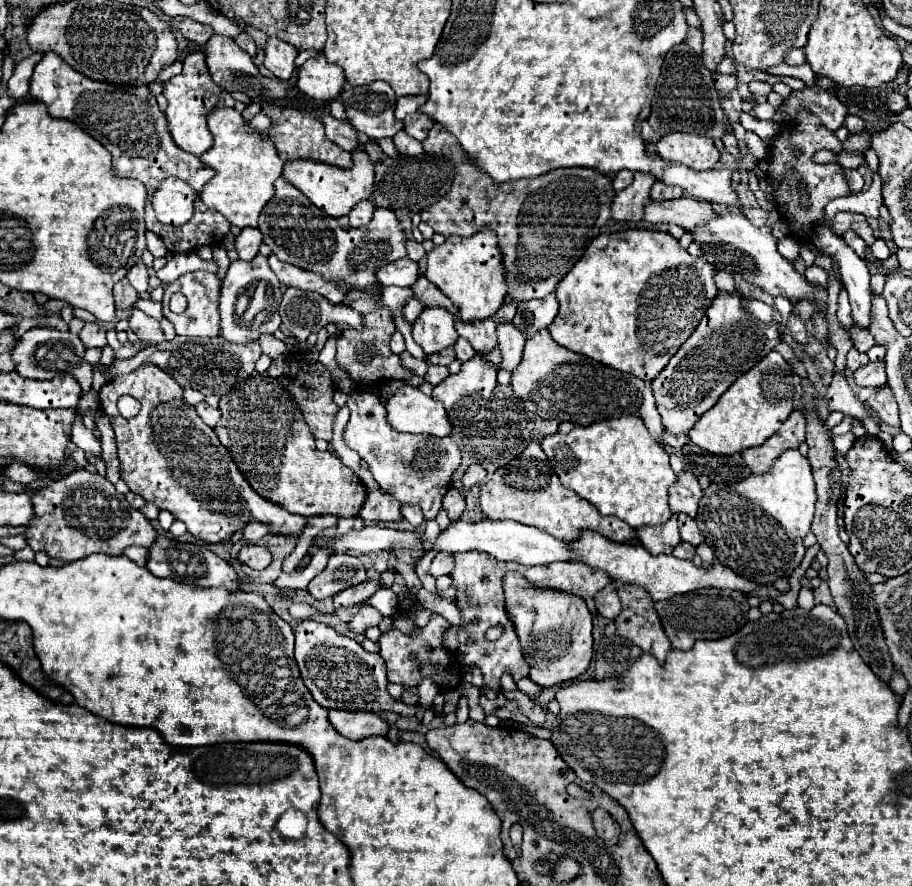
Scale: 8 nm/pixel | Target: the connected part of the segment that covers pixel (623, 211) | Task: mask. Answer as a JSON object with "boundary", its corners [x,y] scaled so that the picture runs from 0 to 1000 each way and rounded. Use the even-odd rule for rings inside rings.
{"boundary":[[[695,194],[695,205],[680,214],[671,228],[671,246],[673,248],[704,248],[706,235],[713,228],[713,212],[717,208],[715,196]],[[706,201],[706,203],[704,203]]]}

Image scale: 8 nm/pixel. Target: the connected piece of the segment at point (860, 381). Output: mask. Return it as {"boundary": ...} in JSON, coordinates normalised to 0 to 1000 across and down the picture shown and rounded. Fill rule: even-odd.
{"boundary":[[[954,409],[952,413],[939,418],[939,433],[950,438],[967,438],[971,433],[969,409]]]}

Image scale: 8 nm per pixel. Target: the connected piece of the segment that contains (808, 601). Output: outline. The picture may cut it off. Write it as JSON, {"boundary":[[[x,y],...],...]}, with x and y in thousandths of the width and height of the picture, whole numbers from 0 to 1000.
{"boundary":[[[879,661],[877,670],[875,670],[875,684],[882,688],[888,688],[893,684],[893,673],[890,673],[890,666],[886,661]]]}

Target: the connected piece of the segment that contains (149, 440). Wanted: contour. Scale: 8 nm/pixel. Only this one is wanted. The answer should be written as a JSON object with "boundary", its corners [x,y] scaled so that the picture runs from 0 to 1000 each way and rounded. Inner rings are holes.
{"boundary":[[[156,411],[154,415],[149,415],[147,420],[143,420],[143,422],[138,422],[138,424],[127,424],[127,427],[123,427],[118,433],[114,433],[112,436],[112,440],[110,440],[110,458],[112,458],[112,463],[121,470],[121,476],[123,476],[123,483],[125,483],[125,488],[127,488],[127,501],[129,501],[129,517],[132,517],[132,528],[134,528],[134,542],[138,542],[140,544],[140,549],[143,549],[143,553],[147,555],[147,558],[154,558],[160,567],[171,567],[171,571],[175,573],[175,576],[186,576],[189,580],[191,580],[191,585],[193,587],[200,587],[204,594],[206,594],[206,600],[211,603],[211,605],[215,605],[217,609],[221,609],[221,612],[226,612],[226,614],[239,614],[239,612],[246,612],[246,609],[250,609],[257,600],[261,600],[261,598],[265,598],[268,596],[268,591],[272,591],[274,587],[283,587],[283,589],[289,589],[294,596],[296,596],[296,600],[298,603],[329,603],[336,594],[338,594],[338,587],[333,585],[333,582],[327,582],[327,580],[318,580],[314,573],[309,573],[307,569],[300,569],[300,567],[296,567],[296,564],[292,564],[292,562],[287,562],[285,558],[281,558],[279,553],[276,553],[276,549],[270,544],[270,540],[265,537],[265,533],[261,530],[261,526],[257,524],[257,519],[252,517],[252,512],[250,512],[250,508],[241,501],[241,497],[239,497],[239,492],[237,492],[237,488],[228,481],[228,479],[224,479],[221,476],[221,472],[215,467],[215,463],[211,460],[211,458],[206,458],[206,454],[202,454],[202,440],[191,431],[191,427],[189,424],[184,424],[180,418],[175,418],[173,413],[169,413],[169,411]],[[134,445],[143,445],[143,447],[147,447],[154,456],[156,456],[156,463],[147,470],[147,472],[134,472],[132,467],[129,467],[129,460],[127,460],[127,454],[129,454],[129,449],[134,447]]]}

